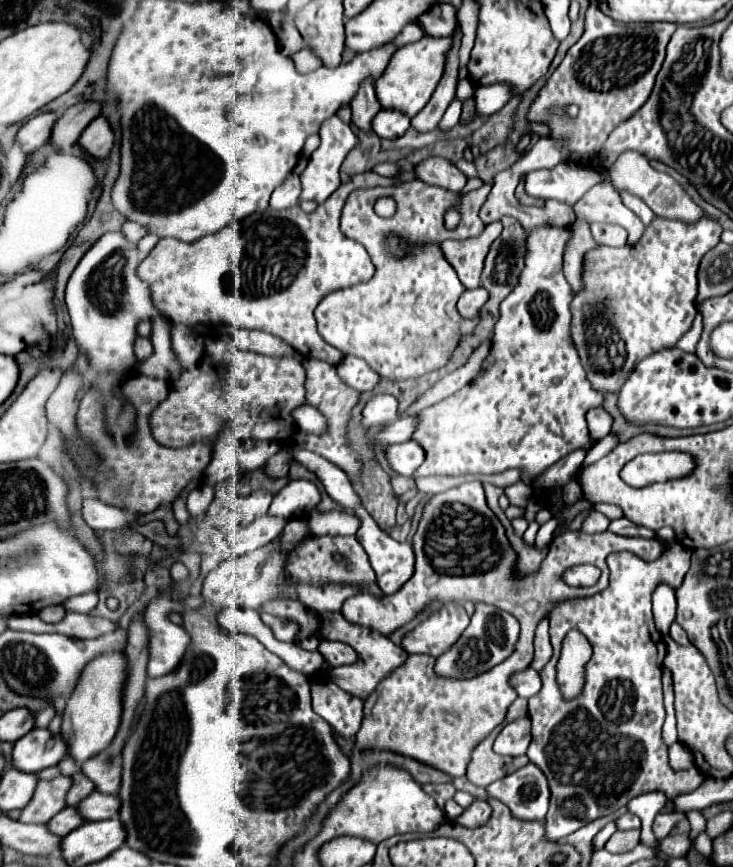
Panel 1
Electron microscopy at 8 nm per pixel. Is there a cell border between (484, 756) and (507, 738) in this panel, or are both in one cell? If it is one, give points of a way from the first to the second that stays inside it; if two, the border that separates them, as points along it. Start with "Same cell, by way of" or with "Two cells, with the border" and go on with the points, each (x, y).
Two cells, with the border (504, 725), (493, 742), (493, 752), (506, 757), (526, 755)

